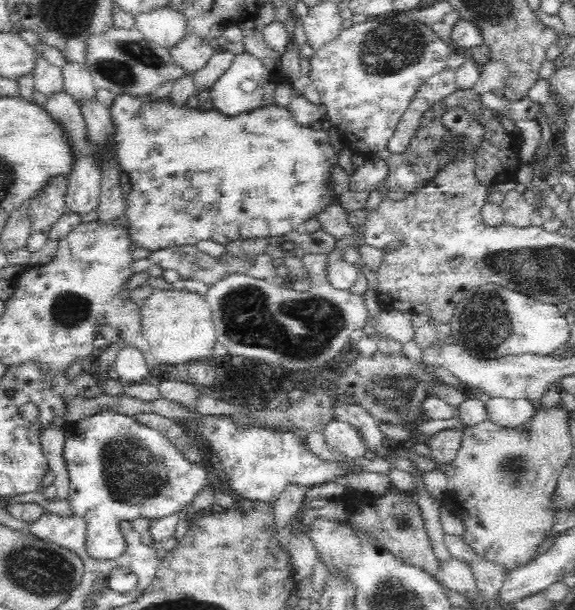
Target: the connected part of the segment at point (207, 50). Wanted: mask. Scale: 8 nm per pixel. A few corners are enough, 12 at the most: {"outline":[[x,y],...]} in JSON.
{"outline":[[196,35],[171,49],[190,74],[206,67],[214,43]]}

